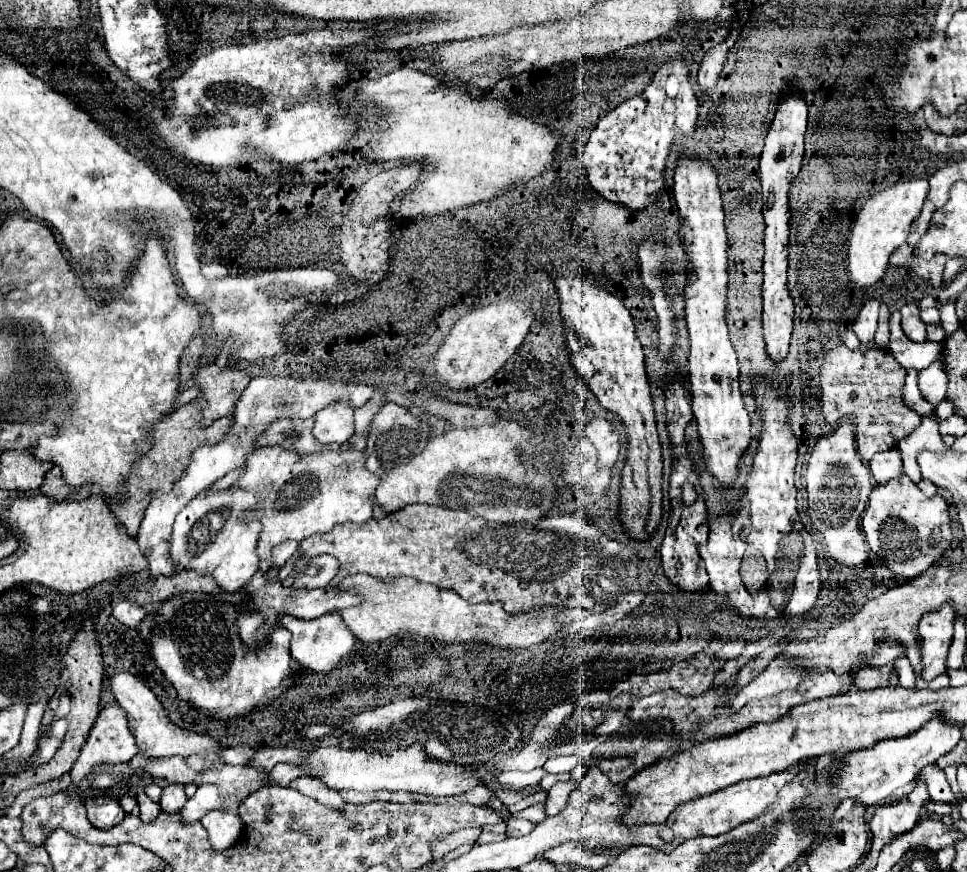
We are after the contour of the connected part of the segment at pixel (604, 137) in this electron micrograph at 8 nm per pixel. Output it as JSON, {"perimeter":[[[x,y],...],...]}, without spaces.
{"perimeter":[[[672,58],[658,66],[652,82],[640,94],[634,94],[620,102],[614,110],[610,110],[590,134],[586,150],[582,154],[582,162],[588,170],[588,178],[592,188],[608,200],[622,202],[630,208],[644,208],[650,202],[656,202],[658,196],[664,192],[664,170],[666,170],[666,156],[670,154],[670,146],[682,134],[692,134],[698,116],[698,100],[688,82],[688,64],[684,58]]]}

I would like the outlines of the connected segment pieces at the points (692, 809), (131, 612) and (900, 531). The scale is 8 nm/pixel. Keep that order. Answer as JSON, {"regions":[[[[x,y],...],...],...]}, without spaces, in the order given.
{"regions":[[[[794,766],[790,770],[782,770],[782,772],[774,772],[774,774],[768,774],[768,776],[762,776],[762,778],[754,778],[754,780],[746,780],[746,782],[738,782],[734,786],[728,786],[724,790],[718,790],[714,794],[708,794],[708,796],[702,796],[702,798],[696,798],[694,802],[684,802],[682,806],[678,806],[664,824],[660,826],[666,826],[674,832],[674,840],[668,842],[670,848],[676,848],[678,844],[682,844],[684,840],[688,838],[696,838],[696,836],[720,836],[720,834],[726,834],[728,830],[760,816],[764,812],[764,808],[772,802],[776,802],[776,796],[780,792],[780,788],[790,782],[798,772],[800,772],[802,766]]],[[[118,602],[114,608],[112,608],[112,616],[116,618],[116,620],[120,620],[124,626],[128,626],[128,628],[136,628],[142,620],[144,620],[144,616],[146,616],[146,610],[142,608],[142,606],[138,606],[138,604],[130,604],[130,602]]],[[[902,472],[900,478],[890,478],[878,484],[862,512],[862,528],[868,538],[870,550],[890,568],[896,576],[916,576],[932,566],[944,550],[950,546],[950,516],[948,502],[940,496],[926,496],[908,476]]]]}

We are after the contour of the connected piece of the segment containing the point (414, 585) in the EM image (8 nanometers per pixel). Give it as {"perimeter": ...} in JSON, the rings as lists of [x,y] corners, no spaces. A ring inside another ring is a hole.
{"perimeter":[[[354,574],[350,578],[344,578],[338,586],[338,590],[356,590],[362,596],[362,604],[344,608],[338,614],[342,616],[344,624],[348,630],[354,634],[356,640],[364,644],[382,644],[386,640],[398,640],[398,638],[428,638],[428,640],[438,640],[446,644],[492,644],[496,648],[528,648],[532,644],[544,642],[550,634],[558,630],[558,624],[554,622],[554,614],[564,610],[564,608],[542,608],[530,614],[520,614],[520,616],[510,616],[502,610],[502,604],[470,604],[452,590],[438,590],[436,586],[426,586],[420,582],[414,582],[410,578],[398,578],[398,582],[378,582],[376,578],[370,578],[368,574]],[[538,616],[544,616],[544,620],[536,620]]]}

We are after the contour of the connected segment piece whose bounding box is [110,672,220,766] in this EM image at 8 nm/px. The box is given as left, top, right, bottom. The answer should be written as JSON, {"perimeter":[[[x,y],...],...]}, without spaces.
{"perimeter":[[[116,672],[110,678],[110,690],[112,690],[118,706],[122,706],[126,710],[128,718],[130,718],[130,726],[132,726],[132,732],[134,732],[134,738],[136,738],[136,744],[138,744],[138,750],[140,750],[142,756],[160,758],[160,756],[174,756],[174,754],[178,754],[178,756],[188,758],[190,754],[202,752],[202,754],[206,754],[206,766],[216,766],[220,762],[218,756],[216,756],[218,744],[210,736],[194,734],[194,732],[176,728],[168,720],[168,716],[164,714],[164,708],[156,700],[152,690],[146,688],[136,676],[132,676],[128,672]]]}

